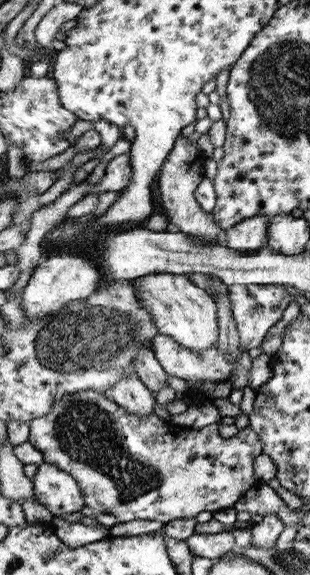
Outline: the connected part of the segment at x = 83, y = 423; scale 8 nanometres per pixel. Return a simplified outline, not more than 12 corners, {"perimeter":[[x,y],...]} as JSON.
{"perimeter":[[108,393],[35,419],[89,507],[167,524],[235,506],[264,453]]}

